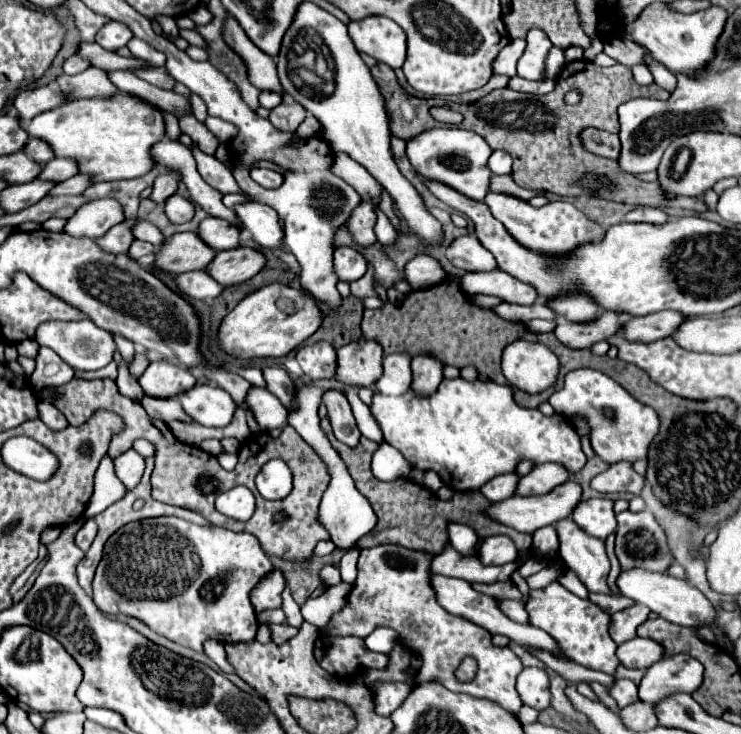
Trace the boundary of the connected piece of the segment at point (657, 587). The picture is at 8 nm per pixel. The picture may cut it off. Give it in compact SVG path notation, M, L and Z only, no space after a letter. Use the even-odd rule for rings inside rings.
M640 567L622 569L618 579L616 579L616 587L620 589L620 593L624 597L630 597L636 603L646 605L650 611L654 611L662 619L672 621L676 625L684 625L684 627L710 625L716 617L716 609L712 607L712 603L696 587L692 587L688 581L676 579L668 573L652 573L652 571L640 569Z

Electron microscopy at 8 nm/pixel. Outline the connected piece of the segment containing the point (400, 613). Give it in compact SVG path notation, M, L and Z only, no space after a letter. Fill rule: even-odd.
M376 545L370 549L362 549L358 557L358 577L348 593L348 601L340 609L340 613L334 613L330 617L328 627L322 627L320 633L334 637L354 635L366 639L378 627L396 631L398 643L410 653L420 655L422 665L418 669L418 685L434 681L454 693L488 699L510 711L512 715L518 715L522 703L514 687L516 677L524 669L520 659L508 647L494 647L490 641L492 635L488 631L462 617L450 615L436 603L434 591L430 587L428 555L400 545ZM466 655L476 657L480 669L474 681L458 683L454 677L454 669Z

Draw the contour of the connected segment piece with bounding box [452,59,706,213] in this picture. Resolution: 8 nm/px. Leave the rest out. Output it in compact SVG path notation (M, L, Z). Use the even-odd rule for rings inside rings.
M580 59L574 63L566 63L564 71L560 73L560 77L556 79L556 87L546 93L546 95L530 95L530 93L520 93L520 91L512 91L508 87L504 89L496 89L492 93L488 93L486 97L478 99L476 103L470 105L456 105L452 103L454 111L460 111L464 115L464 121L458 125L462 129L470 129L474 133L478 133L480 137L484 137L484 141L492 147L492 151L506 151L512 155L514 165L512 165L512 179L524 187L524 189L542 189L542 191L550 191L562 197L576 197L580 193L578 187L574 187L572 183L576 183L582 173L598 173L598 175L608 175L614 185L618 187L618 191L614 193L604 193L602 197L608 197L610 201L622 201L622 203L630 203L630 205L662 205L662 207L684 207L690 211L706 211L704 199L668 199L662 195L658 183L644 183L634 175L626 175L616 167L616 161L604 159L604 157L594 157L588 155L588 151L584 151L576 139L578 131L584 127L598 127L610 133L618 133L618 115L616 109L620 103L626 103L628 99L634 97L654 97L654 99L668 99L670 93L662 87L658 87L656 83L652 85L638 85L632 77L632 71L626 65L614 65L614 67L598 67L592 61ZM570 89L580 89L582 91L582 101L578 105L566 105L564 103L564 93Z

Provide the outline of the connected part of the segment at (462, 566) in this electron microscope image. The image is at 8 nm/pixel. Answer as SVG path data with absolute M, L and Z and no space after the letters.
M448 545L448 551L433 556L431 571L442 573L448 577L466 579L470 583L496 583L506 581L516 571L514 563L506 563L502 567L484 567L476 557L462 557Z

